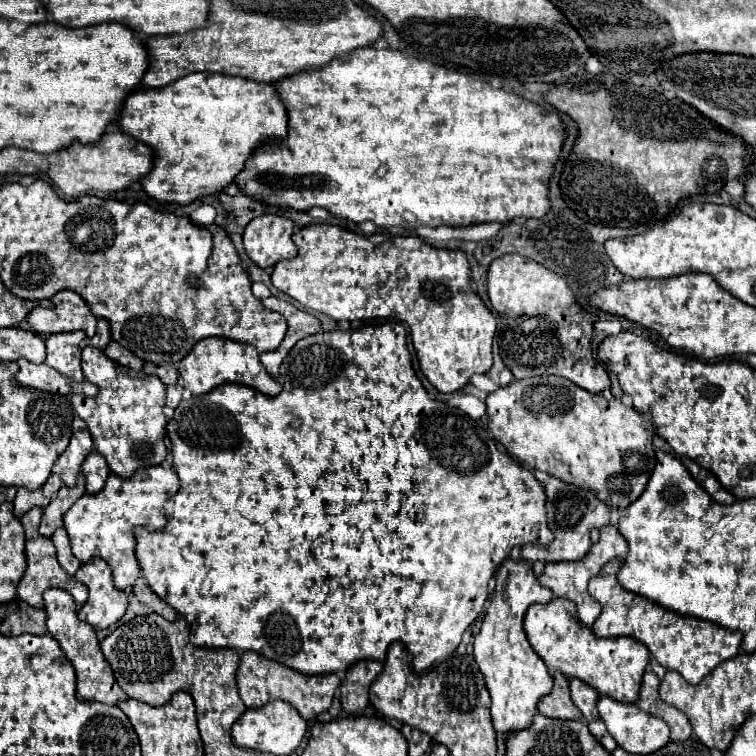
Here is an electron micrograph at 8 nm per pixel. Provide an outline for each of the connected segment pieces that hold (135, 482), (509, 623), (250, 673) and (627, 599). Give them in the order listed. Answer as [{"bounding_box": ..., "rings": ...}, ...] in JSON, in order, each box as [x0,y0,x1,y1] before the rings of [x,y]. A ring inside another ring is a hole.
[{"bounding_box":[64,466,178,590],"rings":[[[164,466],[138,468],[134,476],[120,478],[110,474],[104,488],[96,494],[84,494],[64,516],[64,528],[68,532],[72,552],[80,562],[90,558],[104,558],[114,574],[114,586],[128,590],[140,576],[136,560],[134,530],[160,530],[166,524],[164,502],[178,492],[178,476],[174,470]]]},{"bounding_box":[474,562,552,736],"rings":[[[512,562],[510,568],[506,570],[506,574],[498,580],[496,596],[490,600],[490,608],[488,608],[486,618],[484,618],[482,630],[476,636],[476,640],[474,640],[474,658],[476,658],[476,664],[478,664],[480,672],[484,674],[486,688],[488,688],[490,698],[492,698],[492,704],[490,704],[492,724],[494,724],[494,730],[498,734],[504,734],[504,736],[510,734],[510,732],[518,732],[518,730],[530,728],[534,714],[538,714],[540,698],[546,696],[552,690],[552,676],[550,676],[544,660],[534,652],[534,648],[530,648],[530,642],[528,642],[528,638],[524,634],[524,628],[522,628],[522,620],[524,620],[524,614],[526,614],[528,606],[536,604],[536,602],[550,602],[552,600],[552,592],[550,592],[550,588],[540,586],[536,576],[532,574],[532,566],[528,562],[524,562],[524,578],[520,578],[520,580],[512,578],[516,568],[518,568],[518,564]]]},{"bounding_box":[238,652,340,720],"rings":[[[244,652],[240,658],[240,668],[238,668],[238,690],[240,698],[248,708],[260,708],[266,706],[272,700],[284,700],[292,704],[304,720],[312,720],[326,712],[334,700],[334,694],[340,686],[340,676],[338,674],[322,674],[322,676],[306,676],[296,670],[290,670],[278,662],[266,660],[264,656],[256,652]]]},{"bounding_box":[588,560,742,684],"rings":[[[612,560],[604,564],[602,570],[588,584],[590,596],[598,600],[602,606],[602,612],[592,626],[594,634],[598,634],[600,638],[610,638],[610,636],[636,638],[652,652],[652,656],[666,670],[680,672],[690,684],[702,682],[702,678],[710,674],[720,662],[730,660],[738,654],[742,644],[742,634],[738,630],[728,630],[728,628],[716,626],[714,622],[682,616],[664,606],[656,606],[644,596],[624,590],[616,580],[616,572],[620,566],[622,566],[622,560]]]}]

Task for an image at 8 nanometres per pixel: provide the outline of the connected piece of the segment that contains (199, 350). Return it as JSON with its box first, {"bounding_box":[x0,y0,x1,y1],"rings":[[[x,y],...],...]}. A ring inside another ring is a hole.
{"bounding_box":[180,338,282,396],"rings":[[[206,338],[200,340],[186,358],[182,358],[180,366],[180,382],[186,390],[190,390],[194,396],[202,396],[212,392],[214,388],[222,384],[242,384],[248,388],[254,388],[256,392],[264,396],[278,396],[282,392],[282,386],[274,382],[274,378],[266,372],[258,358],[258,350],[250,348],[250,344],[238,344],[234,340],[222,340],[222,338]]]}

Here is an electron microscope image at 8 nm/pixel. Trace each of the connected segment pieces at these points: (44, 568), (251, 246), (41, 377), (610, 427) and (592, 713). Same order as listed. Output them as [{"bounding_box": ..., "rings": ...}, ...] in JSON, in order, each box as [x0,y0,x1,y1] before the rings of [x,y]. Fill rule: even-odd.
[{"bounding_box":[18,508,88,608],"rings":[[[30,508],[30,512],[24,512],[22,518],[20,518],[20,522],[24,526],[24,532],[26,532],[26,562],[28,562],[28,568],[26,568],[26,576],[18,584],[18,598],[24,600],[26,604],[30,604],[32,608],[42,608],[44,590],[62,588],[62,590],[70,592],[72,598],[78,604],[84,604],[86,598],[88,598],[88,588],[82,582],[78,582],[74,576],[70,576],[70,574],[66,574],[62,570],[62,566],[56,560],[56,552],[54,552],[52,540],[50,538],[42,538],[40,532],[38,532],[40,518],[42,518],[42,508]]]},{"bounding_box":[244,214,294,268],"rings":[[[264,214],[254,218],[244,230],[244,248],[248,258],[260,268],[270,268],[282,258],[294,258],[292,242],[294,222],[286,216]]]},{"bounding_box":[16,360,72,394],"rings":[[[18,360],[18,376],[16,380],[26,386],[26,388],[36,388],[36,390],[46,390],[46,392],[56,392],[56,394],[70,394],[72,388],[68,380],[50,368],[48,364],[32,364],[28,360]]]},{"bounding_box":[486,376,656,508],"rings":[[[538,376],[526,380],[514,380],[508,386],[500,386],[486,398],[486,418],[492,436],[528,470],[542,470],[550,476],[574,484],[576,488],[592,490],[598,500],[610,508],[626,508],[638,496],[642,496],[648,478],[656,464],[656,452],[652,446],[654,426],[644,414],[624,406],[618,398],[606,398],[604,394],[592,394],[560,376]]]},{"bounding_box":[570,680,598,722],"rings":[[[570,680],[570,692],[572,692],[572,700],[578,706],[578,710],[582,712],[586,722],[592,722],[598,718],[598,692],[594,692],[594,688],[590,688],[588,684],[582,684],[582,680]]]}]

